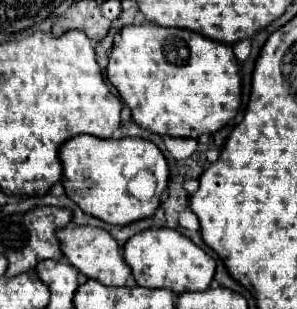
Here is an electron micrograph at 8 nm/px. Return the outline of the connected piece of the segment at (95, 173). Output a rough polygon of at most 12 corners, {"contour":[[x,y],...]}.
{"contour":[[76,135],[66,195],[112,225],[152,217],[168,163],[146,139]]}

